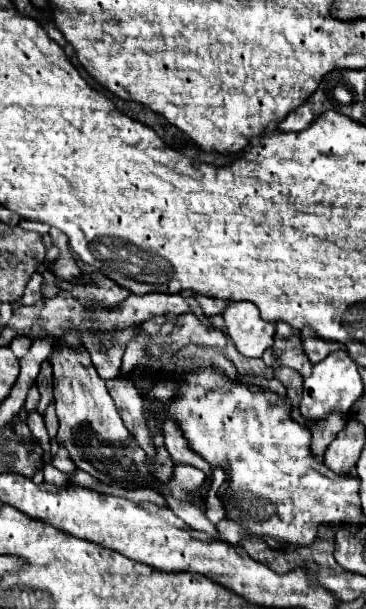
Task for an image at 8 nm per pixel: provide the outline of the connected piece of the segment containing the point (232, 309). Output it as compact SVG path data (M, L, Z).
M229 304L223 314L227 334L243 356L261 358L267 348L271 348L275 336L275 324L267 324L259 316L255 304Z

